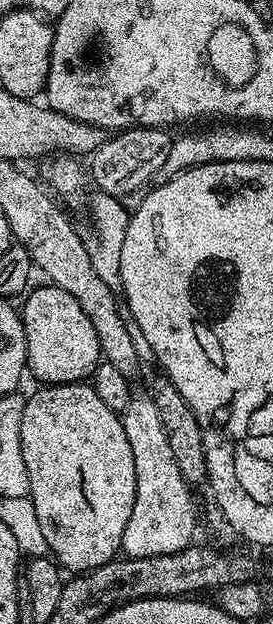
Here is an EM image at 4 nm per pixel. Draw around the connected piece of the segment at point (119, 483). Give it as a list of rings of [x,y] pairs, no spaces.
[[[89,383],[80,384],[47,384],[37,389],[39,392],[29,393],[24,406],[24,418],[20,422],[20,442],[24,454],[24,466],[28,466],[30,479],[30,501],[36,506],[36,518],[40,518],[40,526],[44,530],[44,538],[48,538],[48,546],[53,559],[67,573],[77,574],[90,572],[96,566],[104,566],[119,555],[124,538],[124,526],[128,526],[128,518],[132,518],[132,506],[136,502],[136,462],[132,462],[132,446],[128,446],[128,434],[124,434],[124,426],[119,413],[108,410],[104,406],[100,394]]]

